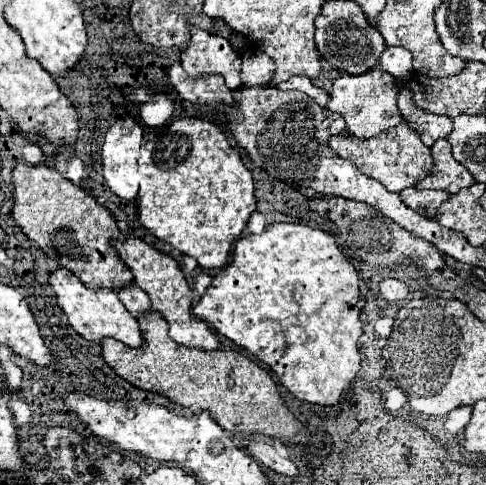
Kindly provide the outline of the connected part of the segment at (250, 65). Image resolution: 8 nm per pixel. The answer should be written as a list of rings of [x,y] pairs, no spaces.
[[[246,51],[242,55],[242,85],[268,85],[273,77],[273,61],[265,53]]]

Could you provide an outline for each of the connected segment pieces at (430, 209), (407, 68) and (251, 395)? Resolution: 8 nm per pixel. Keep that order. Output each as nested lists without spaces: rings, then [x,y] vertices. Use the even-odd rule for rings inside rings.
[[[408,187],[400,193],[402,201],[414,209],[416,213],[422,213],[424,217],[434,217],[438,205],[442,201],[446,201],[446,197],[450,197],[450,193],[446,191],[430,191],[430,189],[414,189],[414,187]]]
[[[386,45],[386,49],[378,57],[378,67],[394,75],[396,79],[406,81],[412,77],[412,53],[406,51],[404,47]]]
[[[156,311],[142,313],[138,317],[138,325],[144,339],[138,349],[132,349],[112,337],[102,339],[100,343],[104,361],[120,377],[140,389],[164,393],[170,401],[190,407],[194,413],[200,409],[208,411],[222,429],[242,435],[266,433],[274,439],[286,437],[290,443],[308,443],[308,429],[282,403],[276,383],[264,367],[232,349],[204,351],[172,341],[168,337],[166,319]]]

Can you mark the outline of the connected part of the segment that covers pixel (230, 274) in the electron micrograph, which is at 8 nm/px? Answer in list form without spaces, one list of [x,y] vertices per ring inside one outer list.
[[[274,223],[260,235],[246,235],[236,241],[232,263],[212,279],[194,307],[194,315],[270,365],[294,397],[316,405],[336,405],[360,369],[358,299],[358,273],[330,233],[304,223]]]

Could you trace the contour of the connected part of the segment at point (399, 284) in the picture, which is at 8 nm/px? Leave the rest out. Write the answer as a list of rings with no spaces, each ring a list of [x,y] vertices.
[[[388,277],[388,279],[382,279],[380,281],[380,293],[382,293],[382,297],[386,301],[396,303],[396,301],[402,301],[410,293],[410,289],[408,289],[408,285],[404,281]]]

